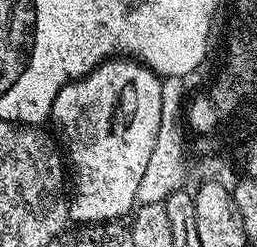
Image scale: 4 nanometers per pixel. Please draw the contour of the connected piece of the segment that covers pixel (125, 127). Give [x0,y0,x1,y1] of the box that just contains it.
[50,56,161,224]

